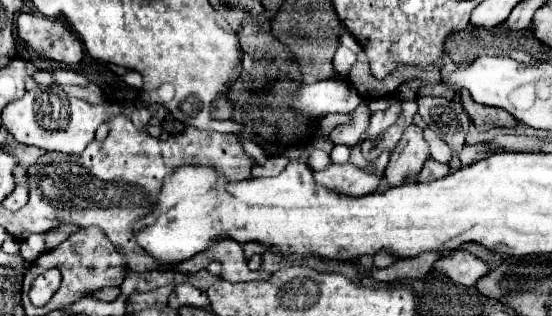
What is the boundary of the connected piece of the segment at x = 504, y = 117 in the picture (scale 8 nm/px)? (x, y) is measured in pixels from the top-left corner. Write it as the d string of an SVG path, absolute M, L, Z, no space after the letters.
M460 91L460 101L462 101L466 113L470 115L470 119L478 131L488 131L492 127L514 127L514 125L518 125L518 121L508 111L488 107L488 105L480 105L468 95L468 91Z

